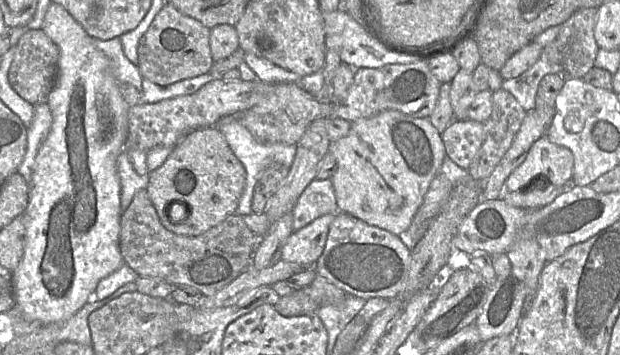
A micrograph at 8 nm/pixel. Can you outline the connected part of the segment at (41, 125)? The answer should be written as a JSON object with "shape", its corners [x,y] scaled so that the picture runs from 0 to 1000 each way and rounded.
{"shape":[[[76,287],[58,296],[53,341],[44,363],[44,423],[35,459],[27,476],[27,485],[47,518],[47,530],[60,434],[74,397],[82,352],[84,318]]]}

